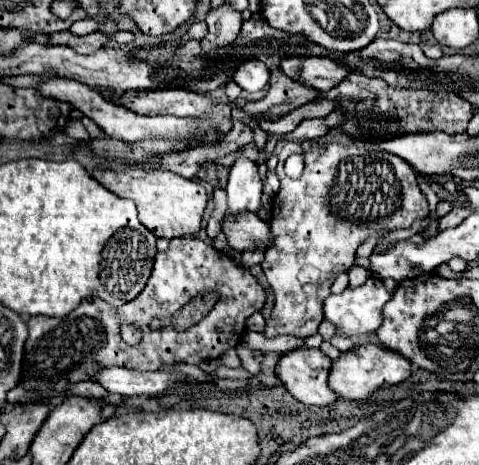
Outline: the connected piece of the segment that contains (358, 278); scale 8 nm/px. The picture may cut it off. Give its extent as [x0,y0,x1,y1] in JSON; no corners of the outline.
[347,265,371,289]

